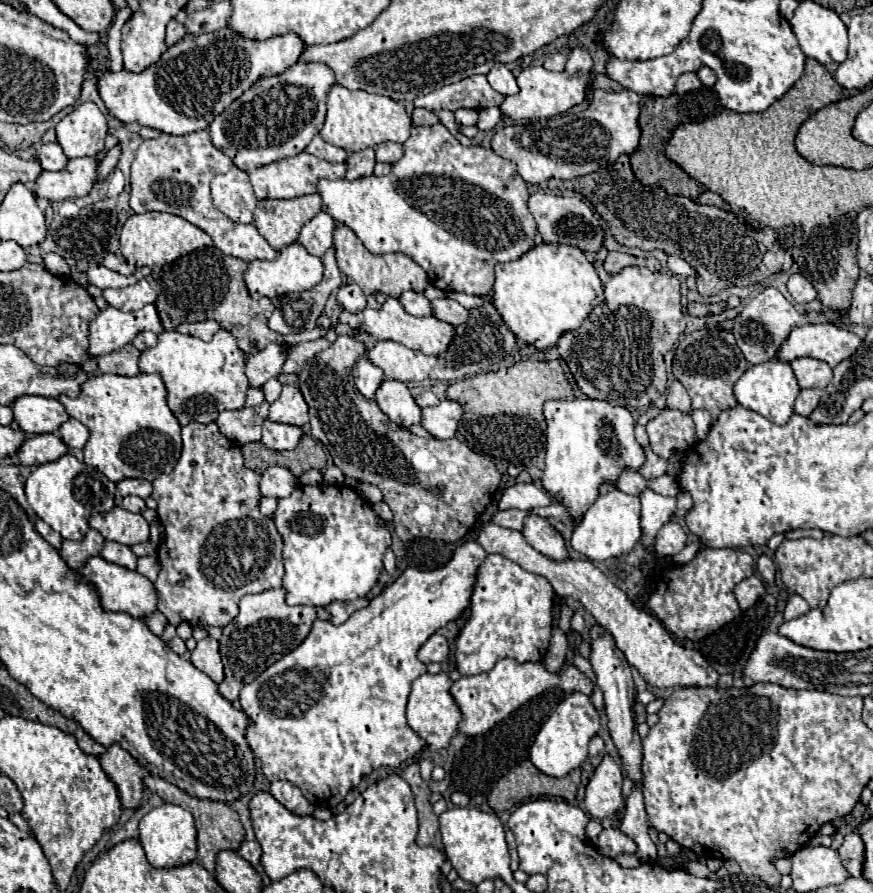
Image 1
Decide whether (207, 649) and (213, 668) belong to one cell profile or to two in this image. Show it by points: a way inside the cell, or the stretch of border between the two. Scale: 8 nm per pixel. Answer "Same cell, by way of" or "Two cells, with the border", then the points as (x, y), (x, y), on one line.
Same cell, by way of (208, 659)

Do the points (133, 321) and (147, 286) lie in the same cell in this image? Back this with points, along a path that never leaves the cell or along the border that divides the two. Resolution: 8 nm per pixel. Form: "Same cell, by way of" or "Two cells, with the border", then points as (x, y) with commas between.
Two cells, with the border (109, 305), (128, 313), (140, 310), (146, 304), (155, 303)

